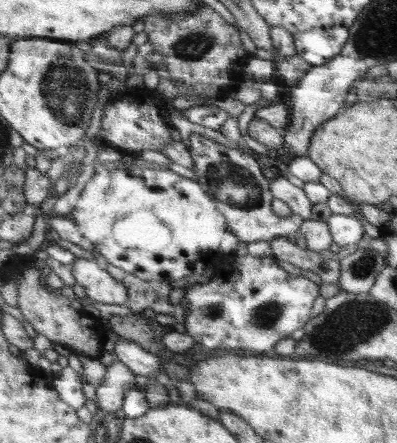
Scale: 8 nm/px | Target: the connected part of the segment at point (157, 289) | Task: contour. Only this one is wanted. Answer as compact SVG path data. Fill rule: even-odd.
M110 263L108 271L129 289L128 306L133 313L142 313L149 308L155 313L170 315L176 325L184 324L185 310L180 304L171 304L168 294L173 286L171 283L141 280L137 275Z

